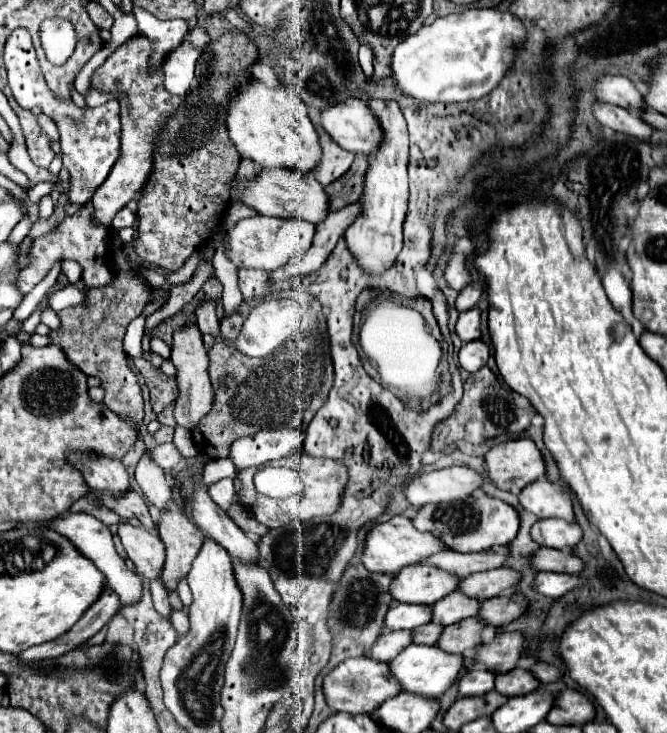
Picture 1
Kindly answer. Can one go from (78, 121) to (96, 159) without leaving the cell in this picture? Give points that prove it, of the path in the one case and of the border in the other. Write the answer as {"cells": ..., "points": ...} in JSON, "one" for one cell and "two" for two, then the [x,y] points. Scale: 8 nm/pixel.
{"cells":"one","points":[[85,140]]}

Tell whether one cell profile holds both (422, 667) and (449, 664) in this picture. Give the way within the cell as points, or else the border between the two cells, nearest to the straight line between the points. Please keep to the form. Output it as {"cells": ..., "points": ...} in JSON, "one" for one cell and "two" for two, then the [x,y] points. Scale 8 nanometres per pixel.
{"cells":"one","points":[[427,664]]}

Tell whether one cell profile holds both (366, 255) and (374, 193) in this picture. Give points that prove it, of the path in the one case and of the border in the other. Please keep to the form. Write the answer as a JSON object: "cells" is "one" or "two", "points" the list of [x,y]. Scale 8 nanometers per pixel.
{"cells":"one","points":[[365,242]]}

